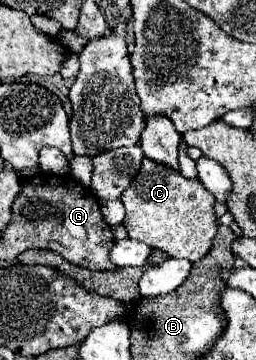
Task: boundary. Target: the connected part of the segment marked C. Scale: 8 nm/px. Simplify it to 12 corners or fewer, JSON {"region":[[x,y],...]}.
{"region":[[143,159],[123,191],[131,239],[199,261],[215,197]]}

